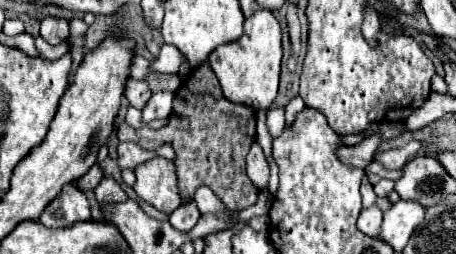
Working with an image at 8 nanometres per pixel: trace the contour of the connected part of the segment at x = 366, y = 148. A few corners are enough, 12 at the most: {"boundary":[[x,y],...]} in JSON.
{"boundary":[[381,138],[337,148],[337,158],[351,168],[367,168]]}

